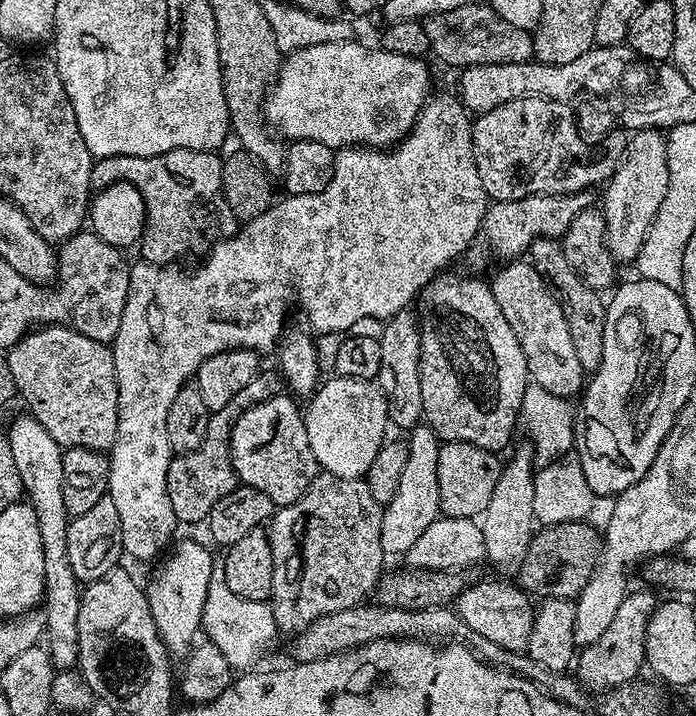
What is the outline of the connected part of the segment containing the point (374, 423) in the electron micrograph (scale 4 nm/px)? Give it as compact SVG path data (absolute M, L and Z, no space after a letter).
M345 376L325 379L309 397L304 408L304 425L317 465L340 478L365 477L390 426L388 403L379 385Z

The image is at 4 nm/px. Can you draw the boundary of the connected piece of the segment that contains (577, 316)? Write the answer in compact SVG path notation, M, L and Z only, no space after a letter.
M541 238L534 241L530 249L530 262L534 270L538 270L542 282L546 282L550 294L554 294L558 306L562 306L566 326L570 326L570 339L578 353L578 362L582 362L585 373L597 372L602 362L602 338L606 330L606 304L603 299L600 301L601 293L578 278L574 266L570 266L570 261L566 259L566 250L560 240Z

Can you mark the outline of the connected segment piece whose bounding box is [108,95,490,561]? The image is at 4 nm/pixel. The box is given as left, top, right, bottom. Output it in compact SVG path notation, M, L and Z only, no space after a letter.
M433 95L421 110L412 131L399 144L387 150L359 146L339 149L334 162L334 178L330 178L330 186L326 186L326 190L322 190L318 194L285 195L284 200L277 199L272 207L266 209L265 212L258 214L253 220L241 223L233 236L217 240L201 259L205 260L193 272L179 272L176 266L161 266L147 262L131 265L128 273L126 310L122 310L122 326L118 326L116 339L110 345L114 358L116 381L118 382L120 421L118 422L116 441L110 449L108 461L108 495L111 496L114 506L118 506L118 519L122 521L122 546L125 557L133 556L136 560L153 559L152 561L155 561L173 543L172 535L175 534L176 528L178 529L174 506L170 506L170 494L166 490L166 474L170 459L170 449L166 438L166 414L168 413L168 403L178 394L178 390L184 387L189 376L186 369L180 368L173 374L172 381L168 384L168 348L180 348L185 362L192 364L192 366L199 366L204 360L210 359L211 356L218 355L220 352L230 352L236 349L252 349L257 354L264 354L271 348L273 351L279 345L286 331L284 315L287 314L288 307L291 306L295 296L297 302L300 303L301 310L304 311L305 318L308 319L309 325L307 324L307 327L316 334L319 332L344 334L355 329L352 327L362 323L363 320L372 319L387 322L394 314L405 311L409 307L408 303L411 300L413 303L419 297L421 290L441 270L447 269L444 267L451 260L458 259L463 252L467 253L471 249L480 231L482 218L488 209L490 201L482 186L482 178L478 178L478 166L474 162L473 123L473 117L468 109L455 95Z

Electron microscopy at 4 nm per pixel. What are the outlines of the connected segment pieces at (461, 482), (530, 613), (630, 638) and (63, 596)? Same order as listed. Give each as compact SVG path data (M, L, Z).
M450 440L441 443L438 454L438 498L441 513L450 518L479 518L490 506L490 498L494 495L494 488L498 486L502 460L497 453L482 450L482 446L474 446L470 442Z
M480 580L477 584L469 583L464 591L456 597L454 608L460 619L463 620L465 629L469 633L473 632L474 637L489 639L490 642L504 647L507 651L523 653L530 642L530 632L536 618L534 600L525 589L517 586L515 583L512 584L507 584L504 580Z
M629 591L625 595L622 606L618 606L618 611L614 614L610 626L606 628L606 634L602 634L598 642L587 645L579 653L578 679L584 688L601 694L611 688L629 684L641 675L639 674L640 667L643 669L646 664L648 619L652 617L652 612L658 603L658 597L655 596L657 593L652 592Z
M31 414L18 417L6 430L8 445L14 457L14 464L22 480L24 496L34 510L41 531L44 573L43 609L47 614L49 656L53 665L60 670L73 669L79 661L77 650L77 618L81 609L82 588L70 567L66 551L66 534L68 533L68 511L62 497L62 458L63 449L51 438L46 428Z

